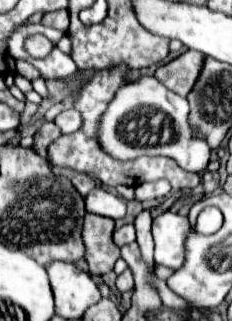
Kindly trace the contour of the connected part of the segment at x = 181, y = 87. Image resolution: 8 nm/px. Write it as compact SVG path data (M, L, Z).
M186 51L168 65L158 67L154 77L160 79L160 83L164 83L174 93L186 97L192 91L196 79L200 77L202 67L204 67L204 55L200 55L200 51Z

